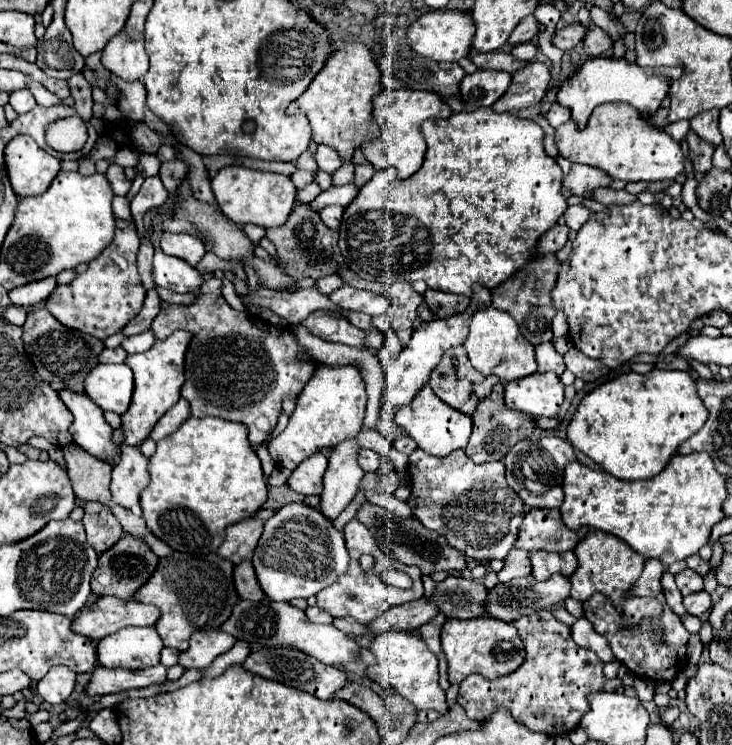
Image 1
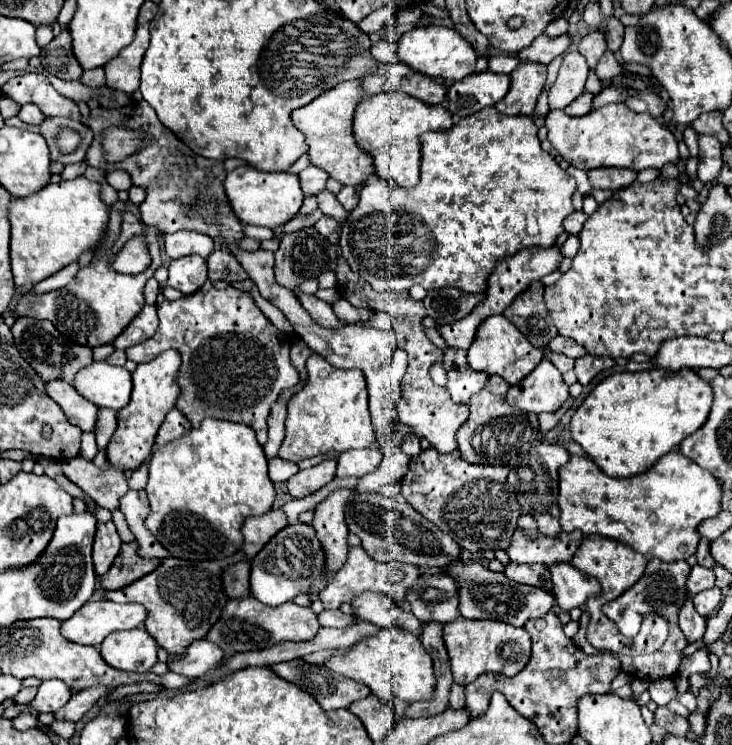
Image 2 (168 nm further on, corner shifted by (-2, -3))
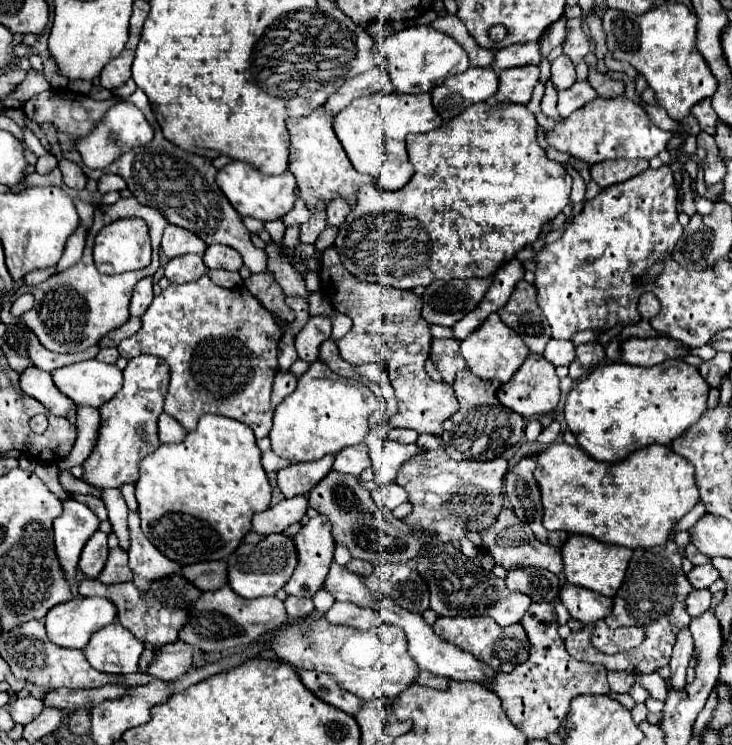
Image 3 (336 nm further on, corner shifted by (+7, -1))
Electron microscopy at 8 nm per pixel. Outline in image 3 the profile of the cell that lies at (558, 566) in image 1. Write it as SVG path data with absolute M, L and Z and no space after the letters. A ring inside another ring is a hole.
M570 582L562 584L560 602L568 608L570 616L580 620L582 624L594 624L596 620L606 618L612 610L612 598Z

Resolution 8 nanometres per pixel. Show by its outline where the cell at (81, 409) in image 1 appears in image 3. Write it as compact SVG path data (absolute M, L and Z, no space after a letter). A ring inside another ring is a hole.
M36 366L26 368L20 374L20 388L32 398L36 398L38 402L42 402L50 412L54 412L54 416L66 418L68 412L76 406L66 394L62 394L56 388L56 384L52 382L52 374Z

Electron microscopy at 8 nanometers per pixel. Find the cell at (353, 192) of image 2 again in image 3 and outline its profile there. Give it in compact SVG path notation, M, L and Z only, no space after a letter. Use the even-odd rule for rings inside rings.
M334 198L330 200L328 208L326 208L326 216L328 216L328 224L332 226L340 226L346 218L346 214L350 212L350 204L346 204L344 198Z

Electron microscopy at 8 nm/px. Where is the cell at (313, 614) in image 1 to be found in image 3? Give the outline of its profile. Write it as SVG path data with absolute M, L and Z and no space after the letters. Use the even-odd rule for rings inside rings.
M336 602L328 612L322 614L322 618L328 620L330 624L350 626L350 628L358 628L358 630L370 630L370 628L382 624L382 620L378 618L378 614L372 608L360 608L350 602Z

